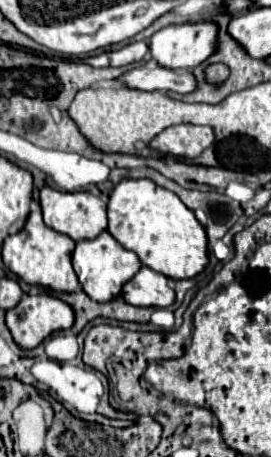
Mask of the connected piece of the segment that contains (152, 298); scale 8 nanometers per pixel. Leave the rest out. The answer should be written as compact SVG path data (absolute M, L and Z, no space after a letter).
M140 267L140 271L124 283L120 297L126 303L140 307L168 307L174 303L174 289L162 273L156 273L150 267Z

